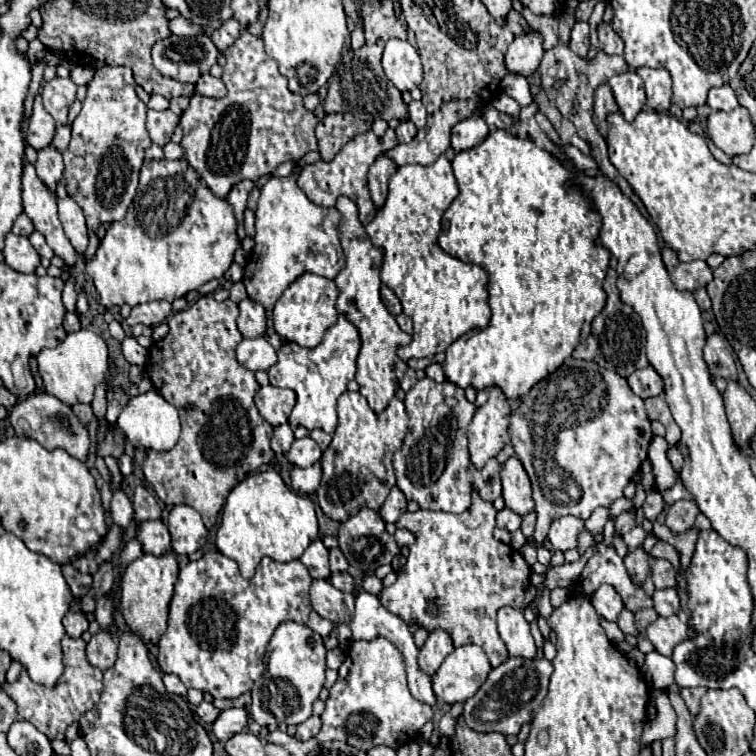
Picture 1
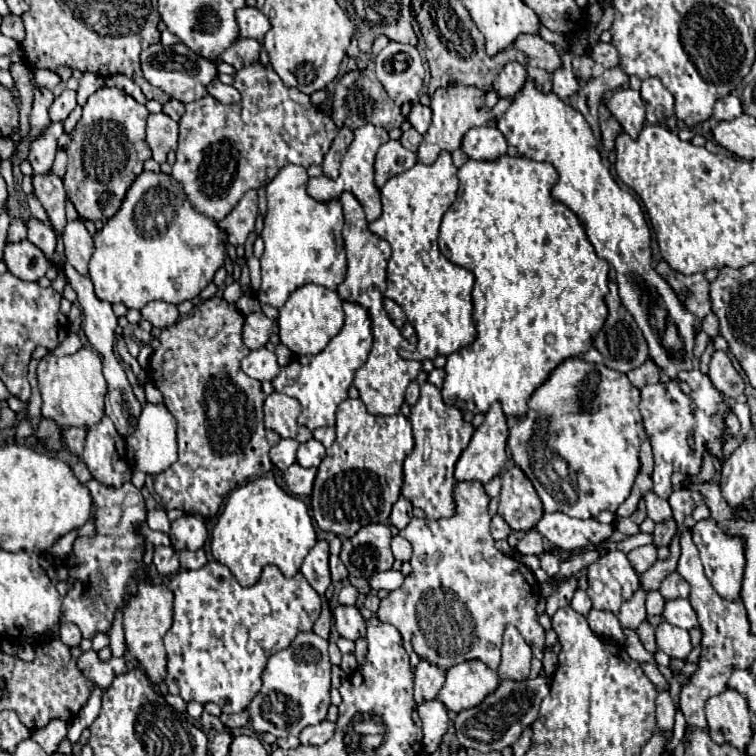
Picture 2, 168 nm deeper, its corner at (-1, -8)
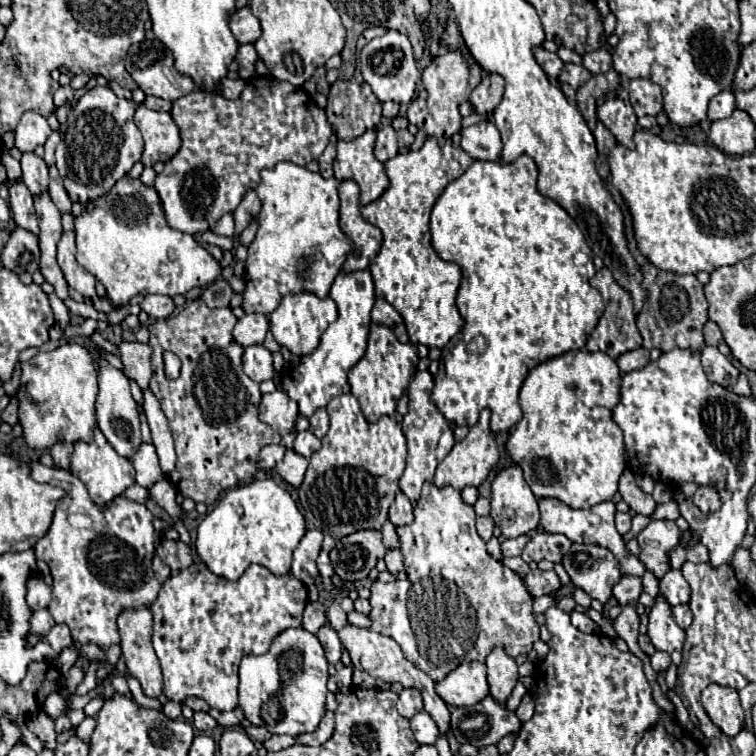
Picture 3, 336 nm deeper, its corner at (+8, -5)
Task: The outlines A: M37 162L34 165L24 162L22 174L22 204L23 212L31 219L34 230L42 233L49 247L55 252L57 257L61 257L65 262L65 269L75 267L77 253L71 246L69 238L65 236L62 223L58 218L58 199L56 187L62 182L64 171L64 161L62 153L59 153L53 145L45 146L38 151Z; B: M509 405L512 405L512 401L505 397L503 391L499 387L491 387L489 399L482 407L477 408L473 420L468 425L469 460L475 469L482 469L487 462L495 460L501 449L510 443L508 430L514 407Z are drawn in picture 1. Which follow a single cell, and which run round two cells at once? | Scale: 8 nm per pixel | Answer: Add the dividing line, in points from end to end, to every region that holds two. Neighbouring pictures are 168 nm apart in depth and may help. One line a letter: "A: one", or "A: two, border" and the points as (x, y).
A: two, border (34, 165), (36, 176), (55, 194)
B: one

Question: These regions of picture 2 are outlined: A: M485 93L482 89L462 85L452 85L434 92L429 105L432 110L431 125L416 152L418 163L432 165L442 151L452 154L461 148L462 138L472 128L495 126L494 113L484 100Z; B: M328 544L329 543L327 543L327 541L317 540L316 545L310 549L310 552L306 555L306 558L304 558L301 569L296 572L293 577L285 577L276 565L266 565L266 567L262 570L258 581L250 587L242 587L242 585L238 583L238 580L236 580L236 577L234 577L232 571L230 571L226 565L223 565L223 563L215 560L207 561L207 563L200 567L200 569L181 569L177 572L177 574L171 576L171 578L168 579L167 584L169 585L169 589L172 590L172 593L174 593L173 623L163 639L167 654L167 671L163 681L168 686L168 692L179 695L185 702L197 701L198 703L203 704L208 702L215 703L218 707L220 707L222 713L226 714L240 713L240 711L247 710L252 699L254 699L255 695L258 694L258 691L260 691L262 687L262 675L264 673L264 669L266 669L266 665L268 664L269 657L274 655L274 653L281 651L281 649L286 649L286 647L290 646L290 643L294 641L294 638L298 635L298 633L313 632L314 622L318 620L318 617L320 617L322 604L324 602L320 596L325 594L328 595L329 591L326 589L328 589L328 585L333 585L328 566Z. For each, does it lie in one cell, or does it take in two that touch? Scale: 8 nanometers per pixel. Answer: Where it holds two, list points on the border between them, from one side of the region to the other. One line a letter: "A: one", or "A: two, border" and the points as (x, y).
A: one
B: two, border (300, 570), (305, 580), (320, 595)

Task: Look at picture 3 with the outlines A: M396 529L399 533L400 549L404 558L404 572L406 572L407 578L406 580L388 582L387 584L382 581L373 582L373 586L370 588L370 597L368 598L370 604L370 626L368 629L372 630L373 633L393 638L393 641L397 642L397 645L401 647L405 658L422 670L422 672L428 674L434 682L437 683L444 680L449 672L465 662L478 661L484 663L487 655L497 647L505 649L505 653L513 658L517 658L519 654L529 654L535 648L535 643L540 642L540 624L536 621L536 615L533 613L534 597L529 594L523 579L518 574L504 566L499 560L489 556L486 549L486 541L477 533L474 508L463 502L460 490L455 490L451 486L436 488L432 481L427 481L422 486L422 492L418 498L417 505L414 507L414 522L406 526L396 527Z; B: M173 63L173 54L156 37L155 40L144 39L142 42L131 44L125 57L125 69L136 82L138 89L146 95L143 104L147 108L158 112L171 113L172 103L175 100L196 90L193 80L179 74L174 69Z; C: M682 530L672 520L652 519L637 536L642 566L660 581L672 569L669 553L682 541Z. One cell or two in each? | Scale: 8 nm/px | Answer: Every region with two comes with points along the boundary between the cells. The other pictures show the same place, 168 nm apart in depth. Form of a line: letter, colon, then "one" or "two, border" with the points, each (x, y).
A: one
B: two, border (146, 96), (157, 95), (172, 102)
C: one

